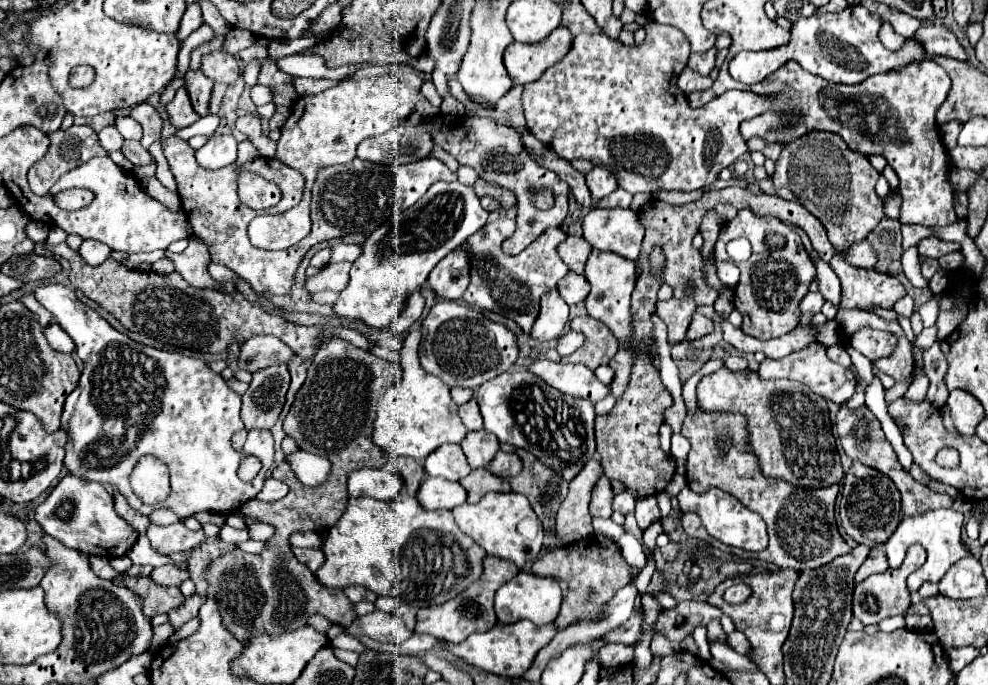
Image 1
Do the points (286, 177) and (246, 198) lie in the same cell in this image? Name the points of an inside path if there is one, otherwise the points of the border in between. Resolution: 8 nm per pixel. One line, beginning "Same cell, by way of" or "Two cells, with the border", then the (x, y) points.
Two cells, with the border (245, 168), (246, 170), (261, 174), (265, 179), (271, 180), (279, 186), (282, 197), (276, 205)

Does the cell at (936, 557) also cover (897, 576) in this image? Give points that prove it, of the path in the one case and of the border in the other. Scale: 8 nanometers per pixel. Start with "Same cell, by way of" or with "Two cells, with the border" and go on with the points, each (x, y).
Two cells, with the border (920, 544), (926, 551), (926, 561), (922, 567), (913, 571), (906, 580), (910, 592)

